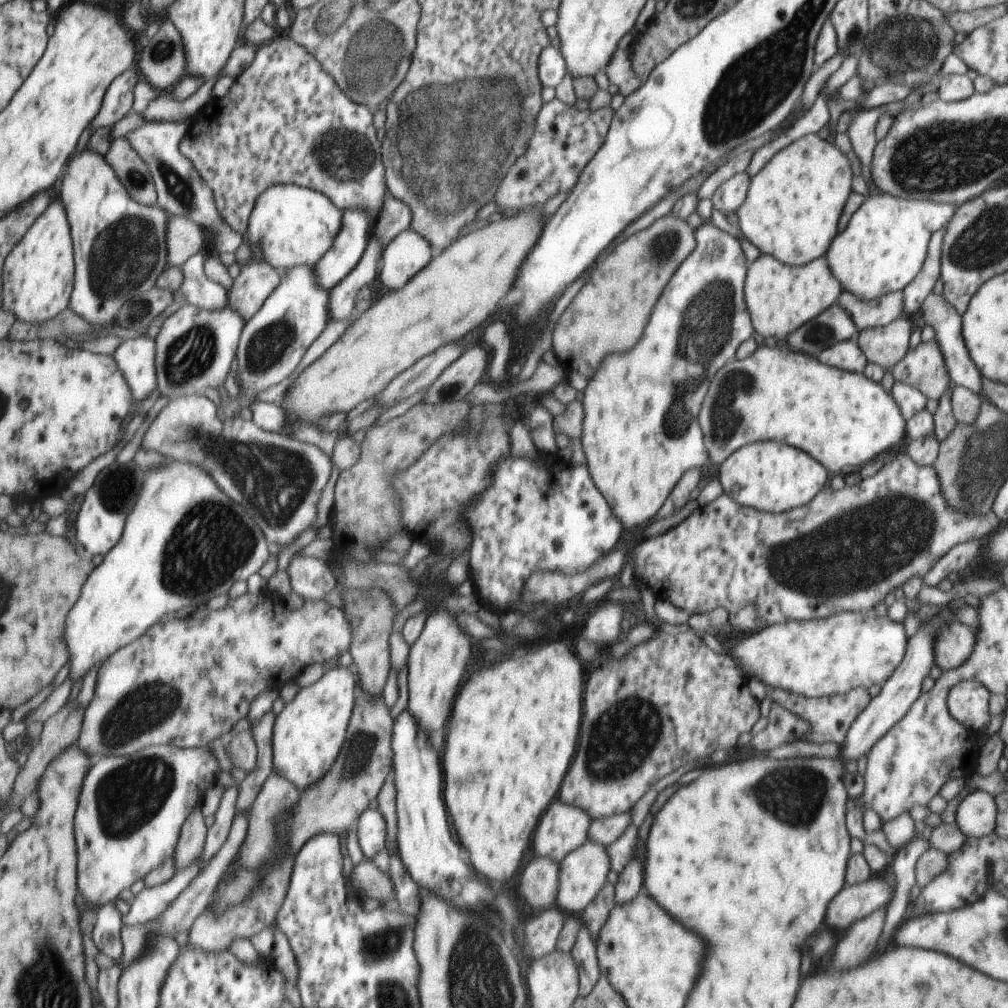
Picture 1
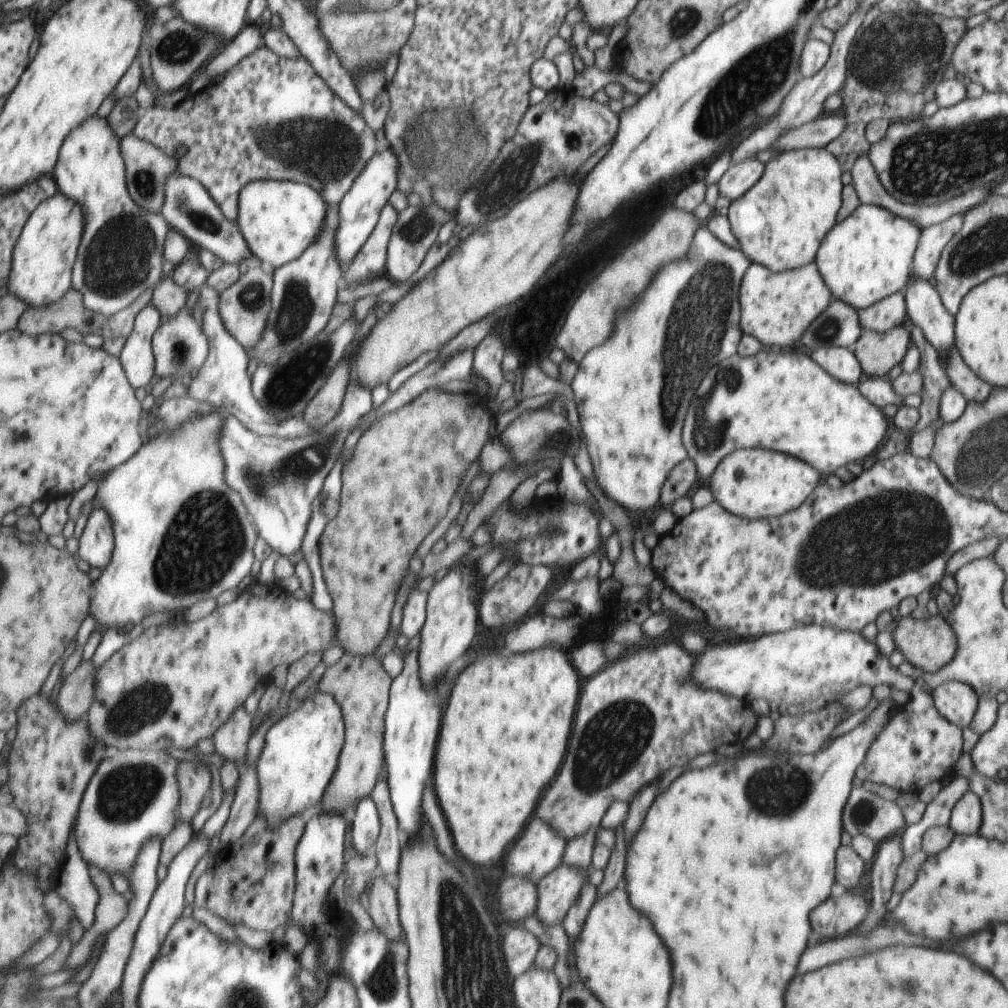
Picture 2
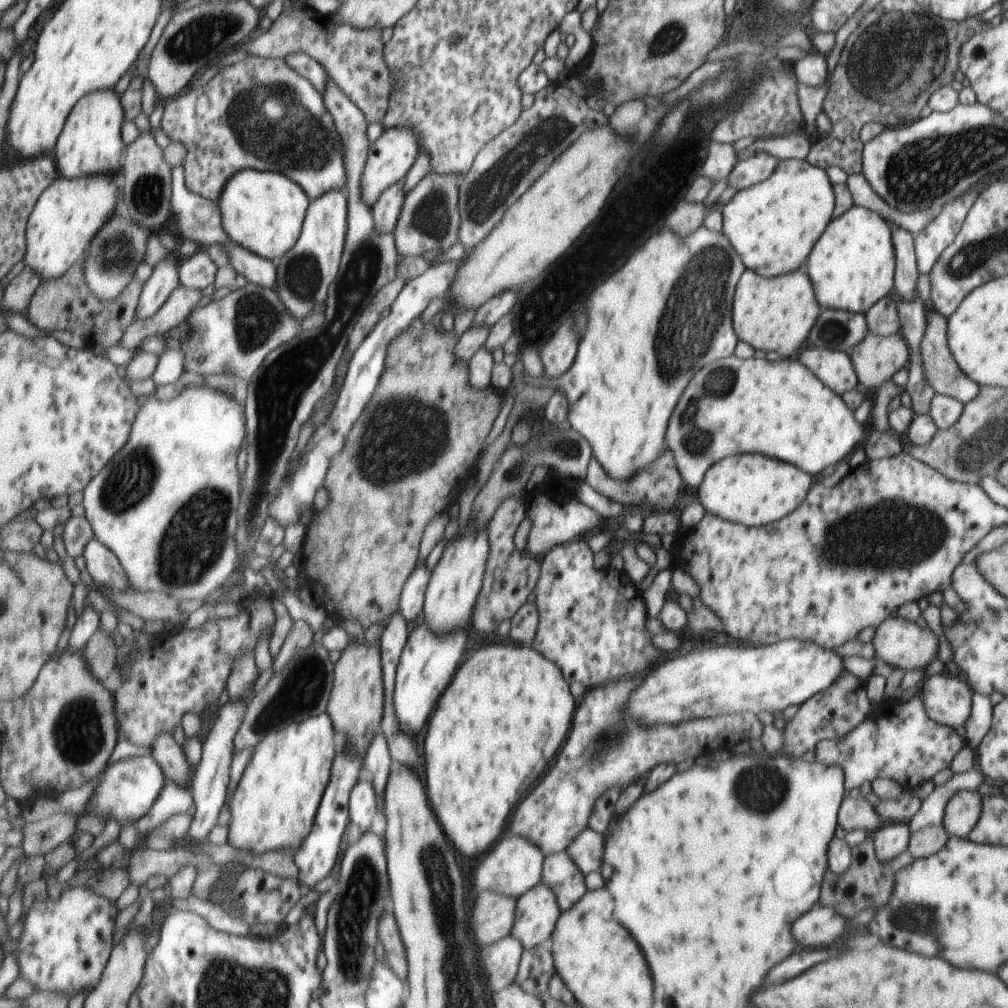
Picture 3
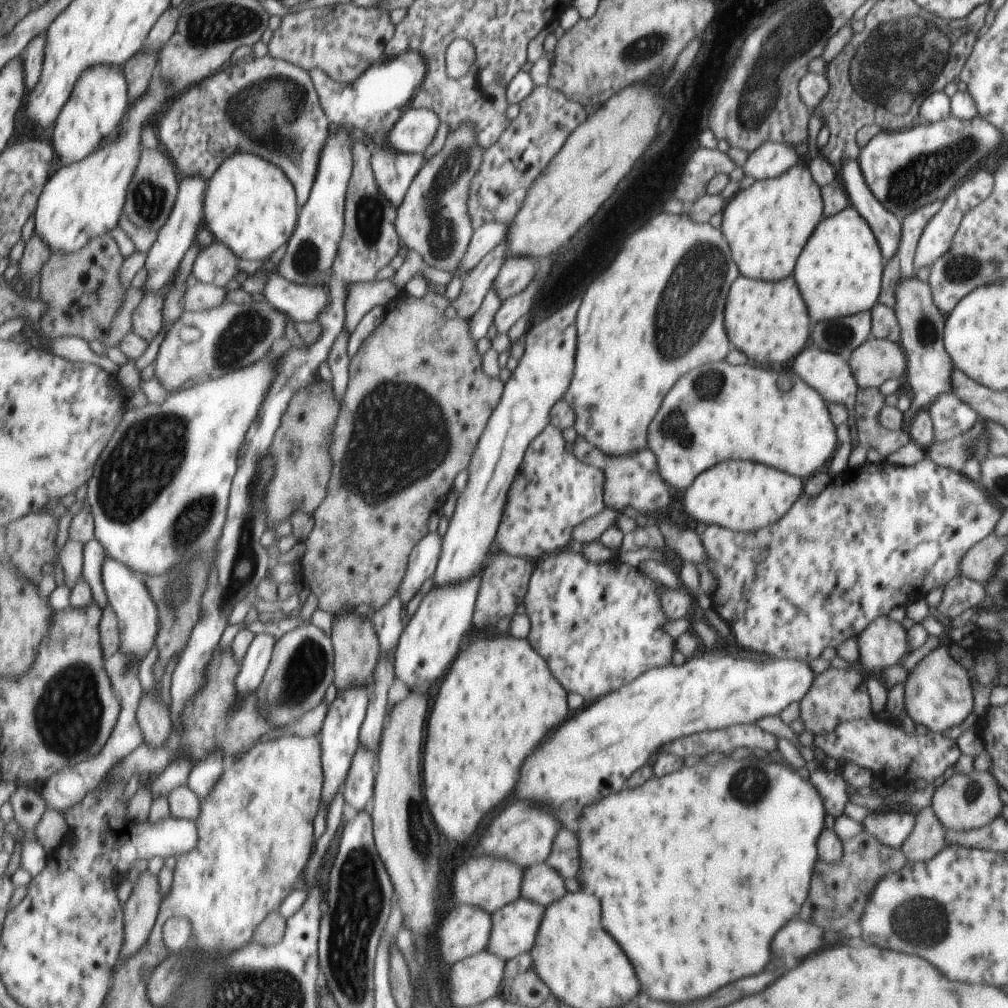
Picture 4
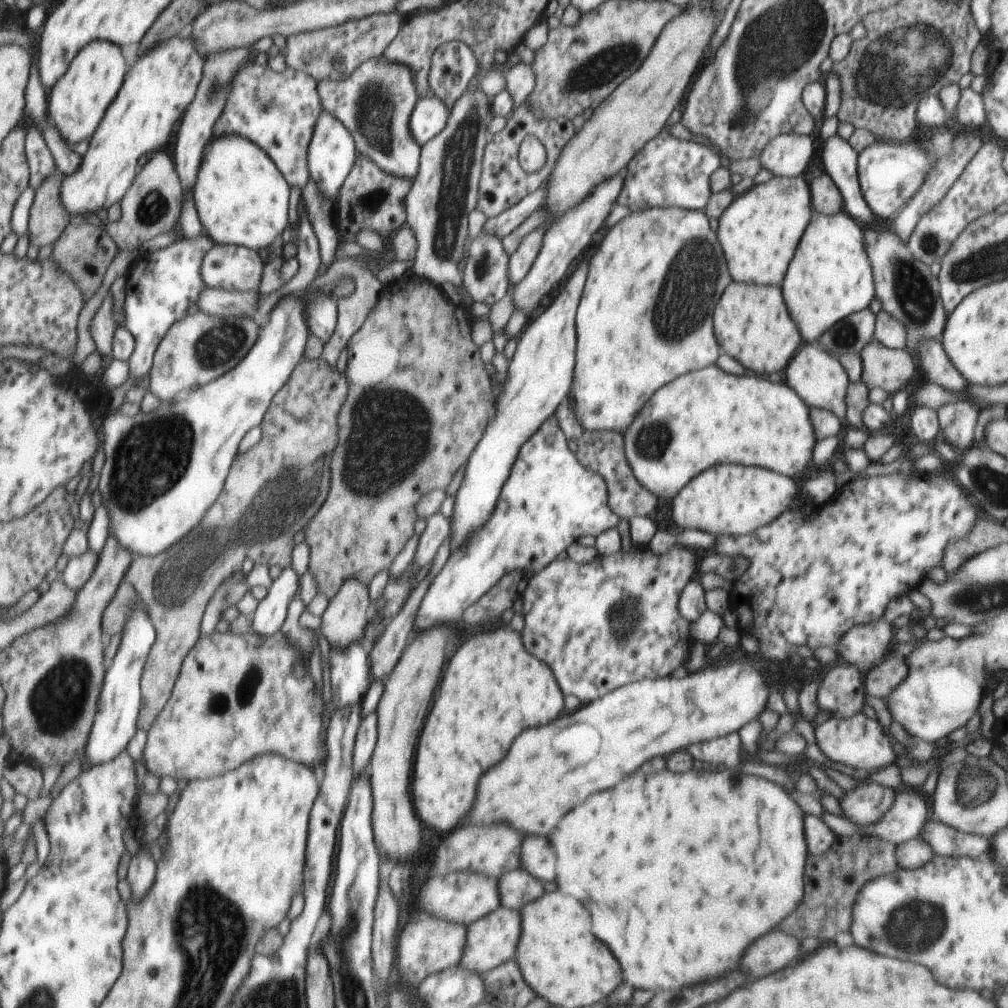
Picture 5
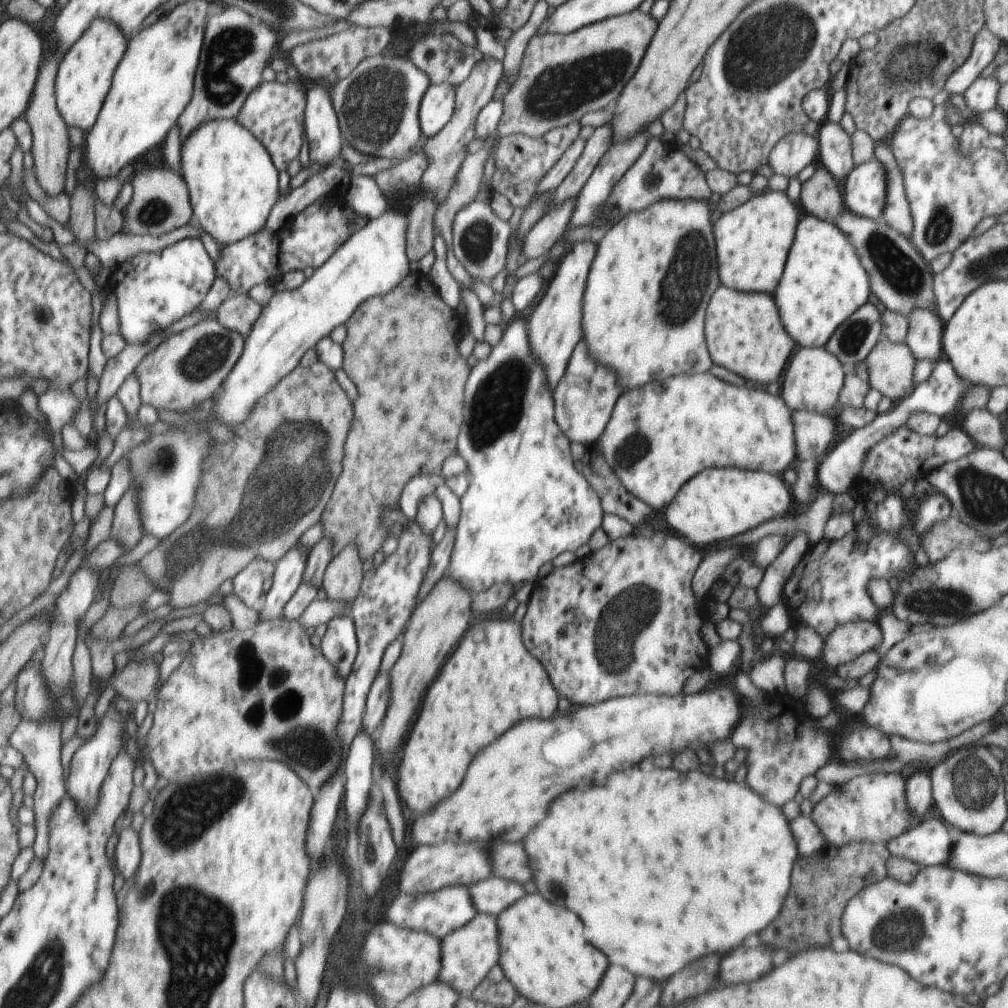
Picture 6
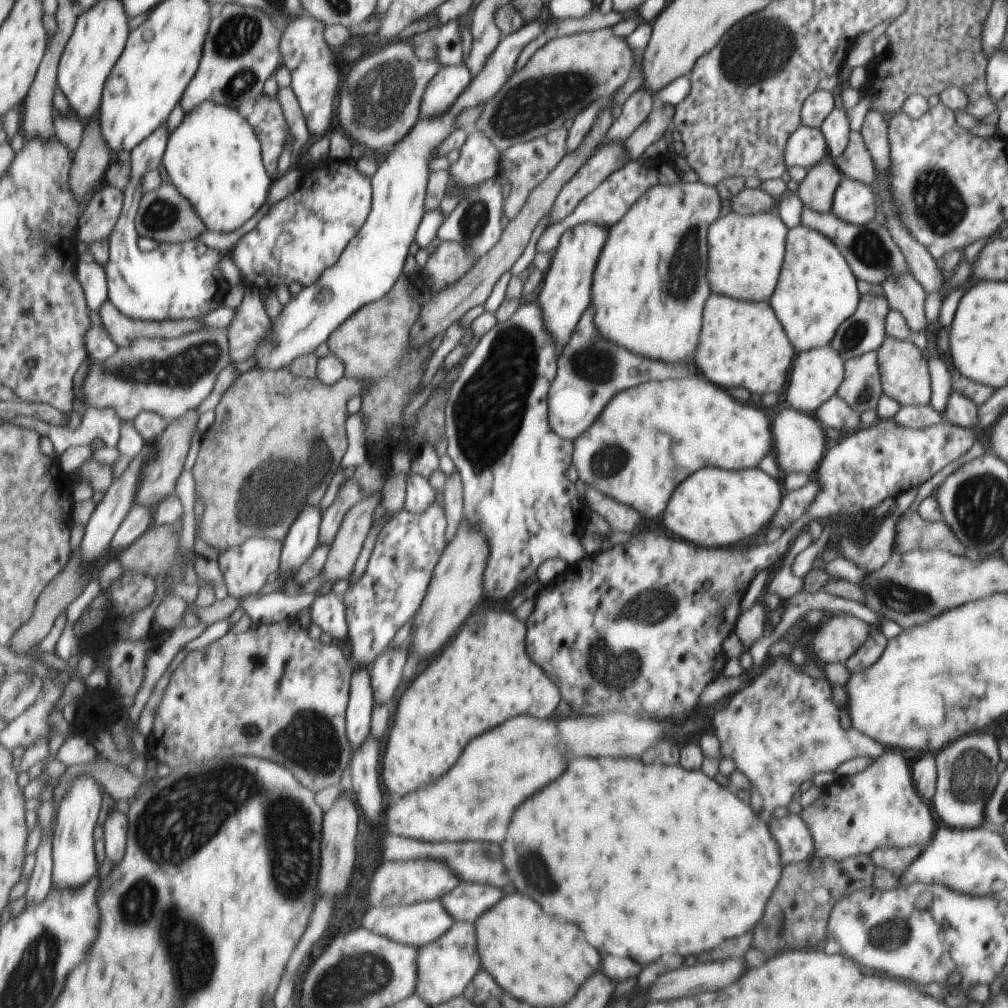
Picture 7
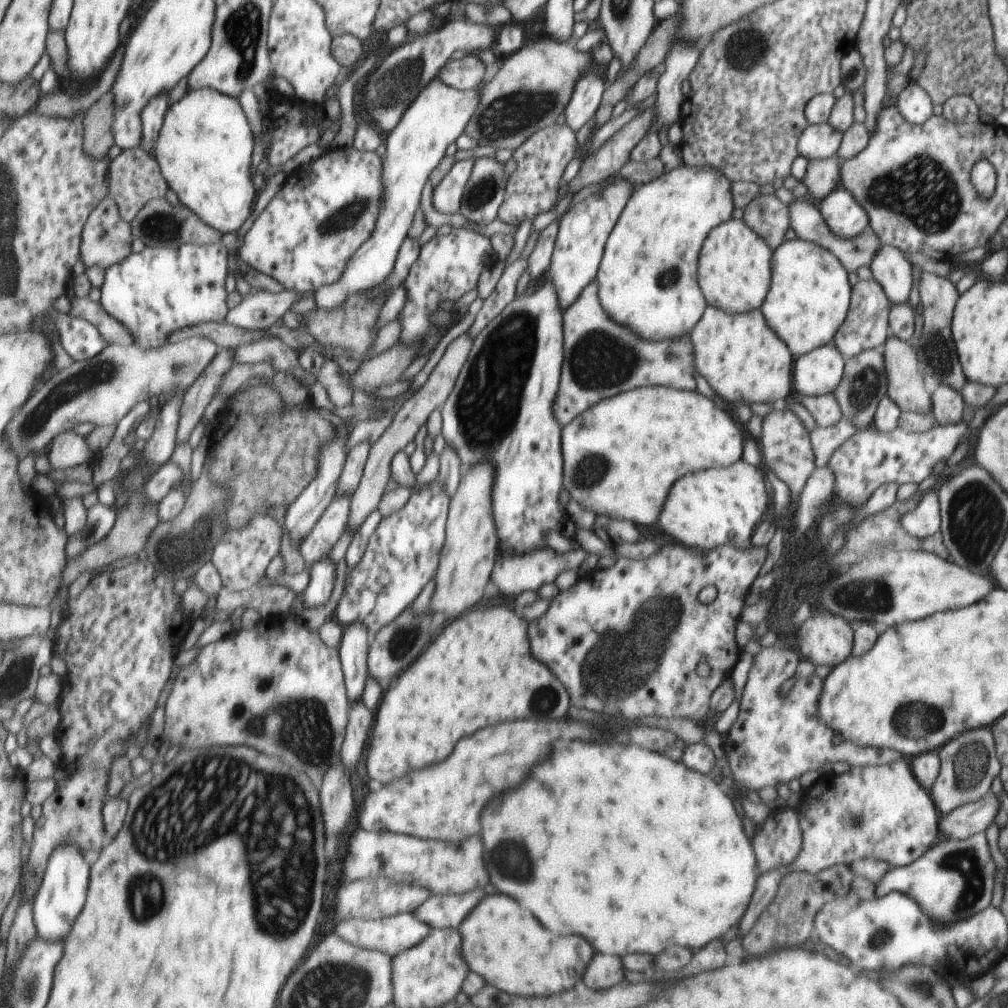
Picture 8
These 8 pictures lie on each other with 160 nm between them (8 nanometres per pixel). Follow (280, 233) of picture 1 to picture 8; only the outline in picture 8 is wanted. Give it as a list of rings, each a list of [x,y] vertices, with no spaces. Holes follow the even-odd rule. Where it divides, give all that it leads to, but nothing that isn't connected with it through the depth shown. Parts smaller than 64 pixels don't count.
[[[203,88],[195,92],[187,90],[182,99],[170,106],[154,155],[180,203],[192,209],[206,224],[227,234],[236,232],[247,222],[257,200],[257,187],[253,186],[255,168],[251,168],[253,150],[255,138],[241,102],[213,88]]]

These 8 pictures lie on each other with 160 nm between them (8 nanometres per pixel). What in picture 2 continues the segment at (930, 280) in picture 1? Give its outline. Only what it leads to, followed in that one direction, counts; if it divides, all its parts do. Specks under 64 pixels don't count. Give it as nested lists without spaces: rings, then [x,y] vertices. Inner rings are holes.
[[[953,215],[943,222],[925,227],[921,230],[919,244],[912,260],[911,272],[919,278],[933,276],[939,254],[948,240],[961,228],[962,215]]]

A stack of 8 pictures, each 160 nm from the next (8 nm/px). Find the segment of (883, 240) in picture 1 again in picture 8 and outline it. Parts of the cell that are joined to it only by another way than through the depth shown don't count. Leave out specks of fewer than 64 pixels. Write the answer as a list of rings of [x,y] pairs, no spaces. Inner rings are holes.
[[[785,240],[777,246],[772,259],[772,280],[770,290],[764,302],[761,303],[760,310],[765,312],[765,320],[777,328],[777,336],[793,348],[793,356],[801,356],[814,348],[829,344],[835,336],[835,331],[845,320],[847,304],[851,298],[851,288],[847,282],[847,274],[843,270],[844,265],[839,264],[839,259],[828,249],[821,247],[812,241]]]

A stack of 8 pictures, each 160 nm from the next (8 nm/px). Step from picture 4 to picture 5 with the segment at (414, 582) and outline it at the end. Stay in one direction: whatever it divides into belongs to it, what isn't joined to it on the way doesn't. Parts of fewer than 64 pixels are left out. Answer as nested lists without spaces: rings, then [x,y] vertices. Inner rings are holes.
[[[439,511],[426,518],[425,528],[419,535],[416,551],[412,562],[416,570],[431,562],[437,552],[437,548],[450,530],[449,520]]]

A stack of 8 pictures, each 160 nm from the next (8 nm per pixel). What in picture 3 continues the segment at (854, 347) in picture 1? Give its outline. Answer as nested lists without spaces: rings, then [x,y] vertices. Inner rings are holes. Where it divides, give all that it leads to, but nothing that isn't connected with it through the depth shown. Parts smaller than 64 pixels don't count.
[[[807,346],[797,361],[839,396],[855,389],[858,383],[855,366],[841,351]]]

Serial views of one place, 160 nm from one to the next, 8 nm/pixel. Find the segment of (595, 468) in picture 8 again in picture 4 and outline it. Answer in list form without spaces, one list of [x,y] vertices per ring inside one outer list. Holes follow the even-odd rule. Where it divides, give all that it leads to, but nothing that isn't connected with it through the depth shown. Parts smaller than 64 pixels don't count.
[[[721,361],[695,368],[677,384],[677,388],[673,388],[673,392],[669,392],[669,396],[665,396],[665,404],[661,404],[657,420],[653,420],[653,432],[649,432],[648,449],[655,457],[656,471],[664,482],[675,490],[685,490],[698,474],[726,460],[755,461],[806,480],[811,472],[819,470],[831,458],[833,448],[835,428],[828,403],[809,384],[803,384],[796,374],[793,376],[788,367],[787,372],[775,372],[757,365],[731,366],[727,361]]]

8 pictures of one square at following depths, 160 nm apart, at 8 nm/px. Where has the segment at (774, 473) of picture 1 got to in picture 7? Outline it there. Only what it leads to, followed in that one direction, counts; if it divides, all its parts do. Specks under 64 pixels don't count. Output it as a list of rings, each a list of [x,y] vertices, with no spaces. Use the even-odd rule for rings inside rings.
[[[758,467],[728,471],[701,468],[697,476],[689,476],[677,492],[673,492],[663,509],[663,526],[684,541],[703,548],[721,548],[743,544],[776,514],[781,490],[773,478]]]

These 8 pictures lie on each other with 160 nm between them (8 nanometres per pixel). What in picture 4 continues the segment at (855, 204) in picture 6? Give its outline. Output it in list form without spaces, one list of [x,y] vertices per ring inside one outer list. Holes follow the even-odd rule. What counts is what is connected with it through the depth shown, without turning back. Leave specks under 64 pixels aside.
[[[949,115],[947,119],[935,121],[934,123],[926,123],[925,125],[914,124],[913,126],[909,127],[905,130],[900,131],[879,131],[863,148],[860,148],[858,152],[858,157],[856,160],[858,161],[858,165],[864,178],[865,184],[867,188],[871,191],[871,194],[875,197],[875,200],[879,202],[879,204],[885,209],[888,210],[893,216],[896,216],[898,220],[902,220],[904,216],[911,214],[911,212],[916,211],[918,208],[921,208],[923,205],[927,203],[936,201],[936,200],[943,200],[947,198],[949,192],[951,192],[951,188],[971,170],[971,168],[979,168],[986,165],[989,165],[989,154],[997,148],[1001,144],[1001,135],[1005,137],[1005,134],[1001,133],[999,129],[996,129],[992,124],[989,124],[985,119],[975,116],[971,120],[962,121],[959,120],[957,117]]]

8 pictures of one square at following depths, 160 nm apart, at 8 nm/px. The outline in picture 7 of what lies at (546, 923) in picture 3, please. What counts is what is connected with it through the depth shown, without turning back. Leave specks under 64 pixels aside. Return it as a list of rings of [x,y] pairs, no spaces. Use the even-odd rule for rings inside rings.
[[[456,922],[439,938],[419,948],[415,993],[429,1007],[462,994],[465,985],[481,970],[477,937],[472,923]]]

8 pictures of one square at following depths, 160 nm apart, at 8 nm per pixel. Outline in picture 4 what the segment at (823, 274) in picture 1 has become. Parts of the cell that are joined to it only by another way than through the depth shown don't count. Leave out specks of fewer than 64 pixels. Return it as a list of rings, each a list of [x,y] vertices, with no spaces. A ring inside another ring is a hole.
[[[739,274],[729,285],[722,323],[731,349],[737,349],[759,366],[781,365],[791,360],[802,351],[809,336],[805,303],[791,276],[778,281],[762,281]]]

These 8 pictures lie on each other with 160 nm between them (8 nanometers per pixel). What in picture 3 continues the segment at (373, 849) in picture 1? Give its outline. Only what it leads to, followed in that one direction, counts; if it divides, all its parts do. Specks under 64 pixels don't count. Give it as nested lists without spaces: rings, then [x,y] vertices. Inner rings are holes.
[[[358,780],[350,800],[350,822],[356,824],[362,833],[368,831],[379,809],[379,798],[372,782]]]

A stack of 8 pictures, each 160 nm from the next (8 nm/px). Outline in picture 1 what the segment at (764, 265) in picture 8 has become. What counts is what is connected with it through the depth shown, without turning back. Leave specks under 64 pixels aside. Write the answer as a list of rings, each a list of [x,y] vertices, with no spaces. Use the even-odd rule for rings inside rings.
[[[807,134],[798,140],[789,142],[788,146],[781,148],[766,166],[763,166],[757,174],[750,178],[750,182],[747,188],[747,193],[745,200],[739,204],[739,207],[736,210],[737,214],[737,226],[743,234],[744,238],[749,241],[755,249],[762,254],[767,254],[768,256],[776,257],[781,264],[789,264],[802,266],[803,264],[808,264],[810,261],[820,258],[822,255],[825,255],[831,240],[837,235],[837,224],[839,216],[841,215],[841,208],[843,204],[847,202],[849,194],[851,194],[851,170],[849,170],[849,162],[847,157],[837,146],[831,141],[832,138],[820,138],[818,134]]]

